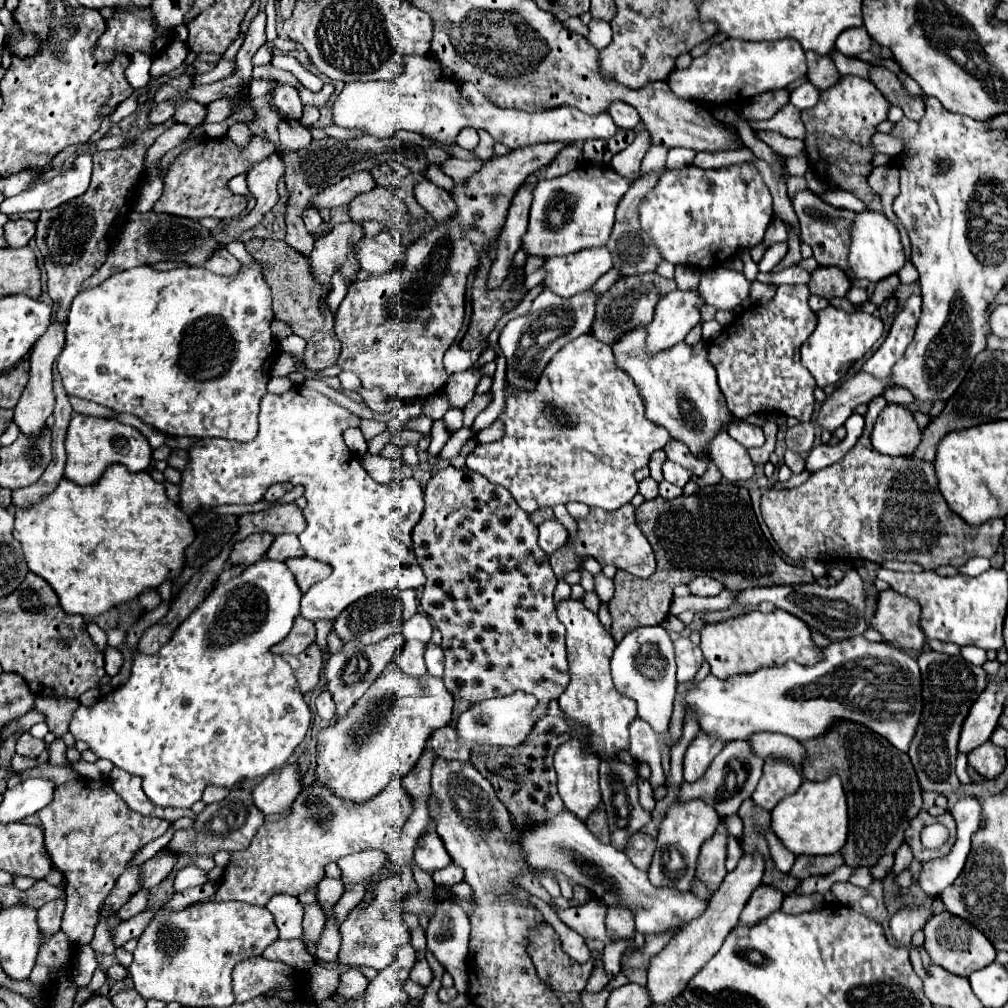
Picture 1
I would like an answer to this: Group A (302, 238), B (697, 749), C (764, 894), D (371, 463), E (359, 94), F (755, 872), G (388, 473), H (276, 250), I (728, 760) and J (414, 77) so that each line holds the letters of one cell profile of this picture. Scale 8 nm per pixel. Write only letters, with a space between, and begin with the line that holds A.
A
B
C
D G
E J
F
H
I

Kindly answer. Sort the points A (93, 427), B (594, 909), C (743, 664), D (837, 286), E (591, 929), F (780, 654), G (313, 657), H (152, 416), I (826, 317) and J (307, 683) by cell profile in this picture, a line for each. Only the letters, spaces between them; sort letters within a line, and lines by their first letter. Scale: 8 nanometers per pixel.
A
B E
C F
D
G J
H
I

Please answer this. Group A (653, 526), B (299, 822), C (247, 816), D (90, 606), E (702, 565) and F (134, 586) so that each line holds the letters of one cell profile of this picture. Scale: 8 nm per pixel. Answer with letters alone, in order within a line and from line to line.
A E
B
C
D F

